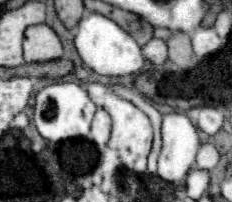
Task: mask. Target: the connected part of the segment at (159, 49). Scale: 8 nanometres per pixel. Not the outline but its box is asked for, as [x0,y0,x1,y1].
[143,38,169,64]

